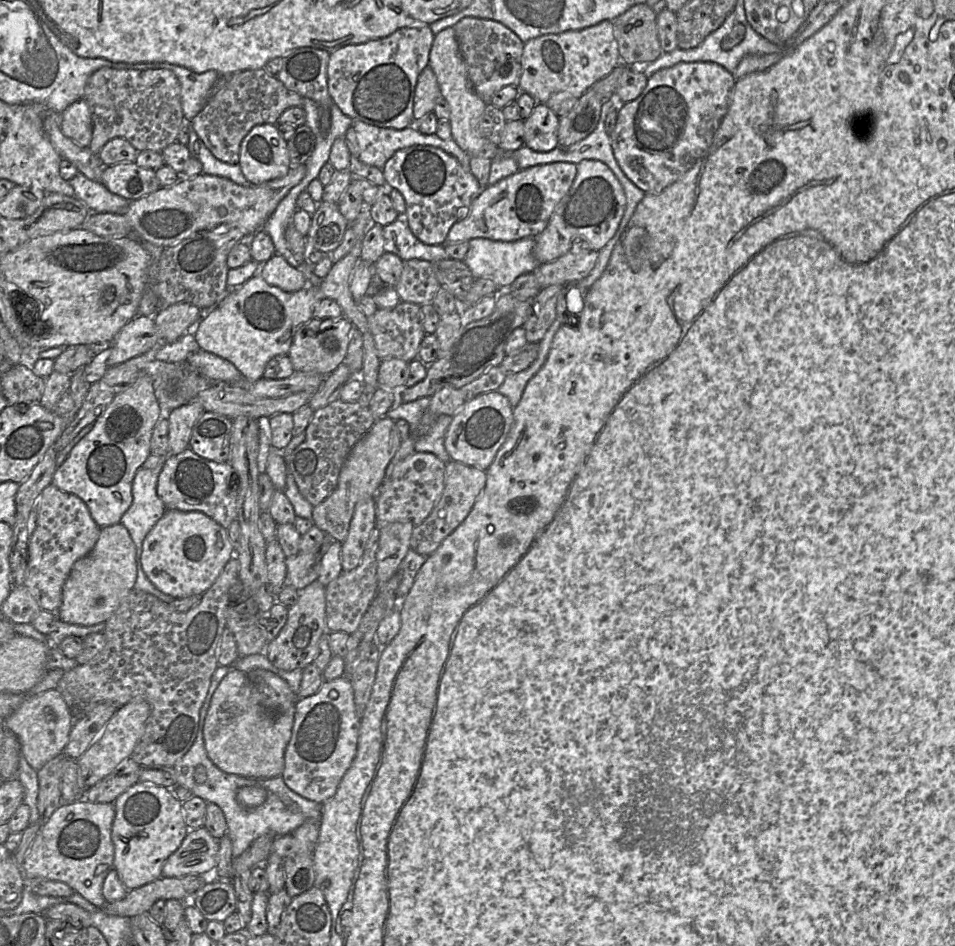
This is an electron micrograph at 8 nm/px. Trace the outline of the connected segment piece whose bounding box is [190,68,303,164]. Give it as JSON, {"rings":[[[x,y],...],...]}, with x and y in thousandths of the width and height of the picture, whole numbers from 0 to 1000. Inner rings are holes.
{"rings":[[[275,72],[254,74],[243,79],[229,78],[229,81],[237,81],[236,90],[219,104],[214,114],[199,128],[199,134],[227,168],[249,173],[252,150],[262,137],[272,131],[289,131],[299,115],[316,113],[317,103],[301,94],[289,80],[283,80]]]}

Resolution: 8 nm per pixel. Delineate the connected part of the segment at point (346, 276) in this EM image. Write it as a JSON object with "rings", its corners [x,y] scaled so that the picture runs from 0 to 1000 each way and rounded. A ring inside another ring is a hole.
{"rings":[[[380,212],[377,225],[365,238],[373,248],[372,259],[363,270],[349,279],[333,302],[321,301],[309,309],[298,309],[282,301],[268,290],[251,303],[241,304],[242,308],[226,323],[213,331],[213,335],[201,349],[209,370],[242,383],[254,400],[267,404],[275,399],[277,387],[283,379],[290,375],[301,375],[311,348],[329,335],[331,321],[338,316],[348,316],[356,322],[359,335],[375,347],[380,356],[380,388],[374,397],[380,406],[395,410],[400,381],[396,377],[384,334],[374,325],[366,308],[366,296],[378,271],[379,255],[390,237],[388,218]]]}

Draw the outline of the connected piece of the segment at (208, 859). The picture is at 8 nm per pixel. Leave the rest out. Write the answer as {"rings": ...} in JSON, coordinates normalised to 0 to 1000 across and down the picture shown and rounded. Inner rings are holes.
{"rings":[[[215,874],[198,877],[188,895],[173,910],[170,927],[187,928],[198,925],[219,926],[224,923],[228,911],[229,892]]]}

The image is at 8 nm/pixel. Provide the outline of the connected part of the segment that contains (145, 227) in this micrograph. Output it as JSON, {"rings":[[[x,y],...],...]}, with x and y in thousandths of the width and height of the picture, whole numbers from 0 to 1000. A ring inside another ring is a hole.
{"rings":[[[319,173],[305,177],[294,188],[279,191],[271,196],[249,196],[244,191],[225,185],[209,183],[203,187],[191,187],[178,198],[168,198],[160,204],[136,214],[131,225],[138,242],[147,249],[149,257],[158,257],[172,262],[179,261],[203,246],[222,243],[230,237],[238,236],[251,242],[259,251],[264,251],[273,243],[280,232],[288,223],[292,214],[319,186]]]}

